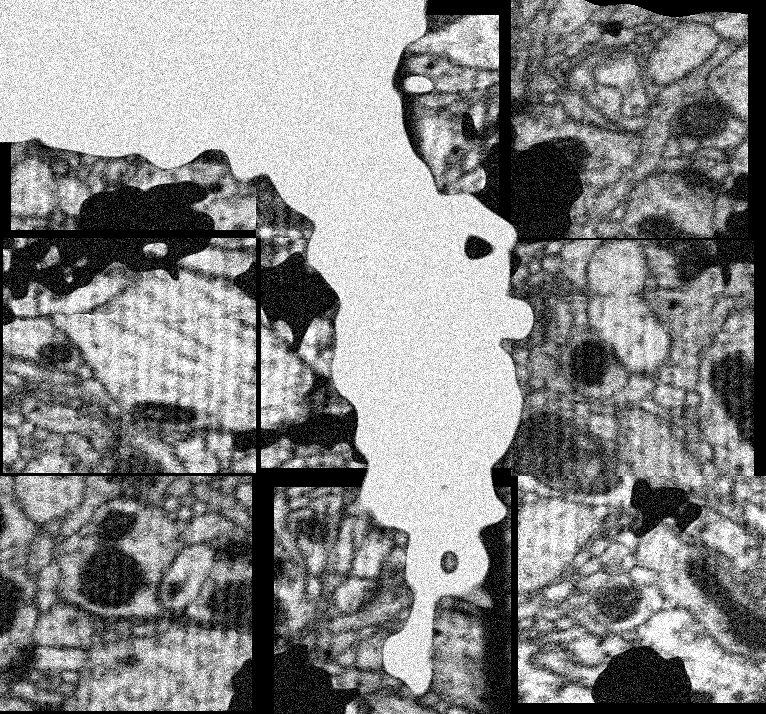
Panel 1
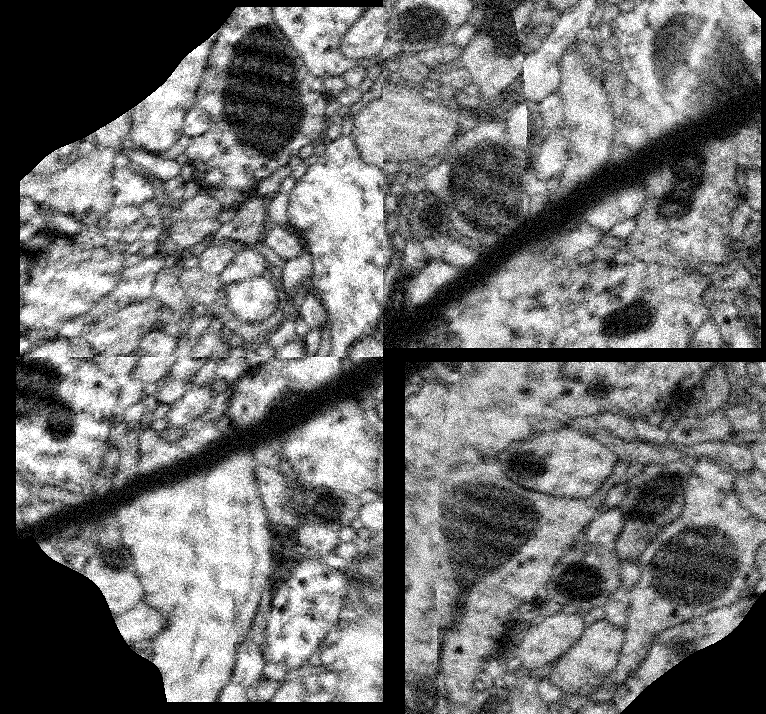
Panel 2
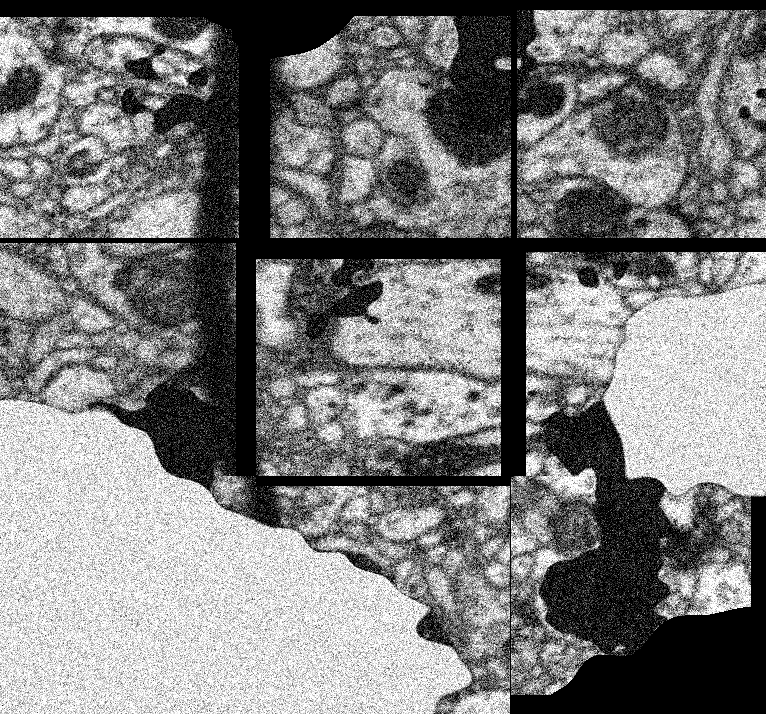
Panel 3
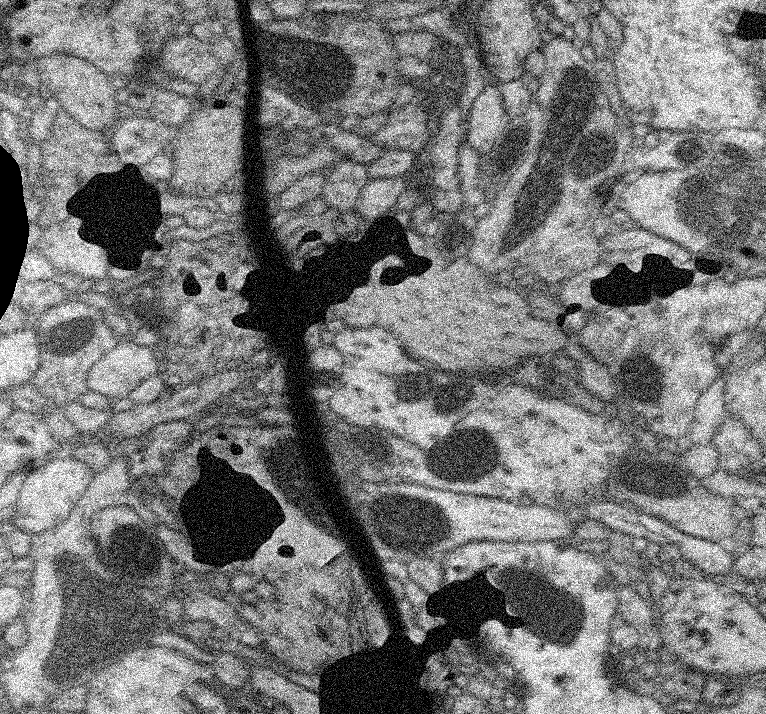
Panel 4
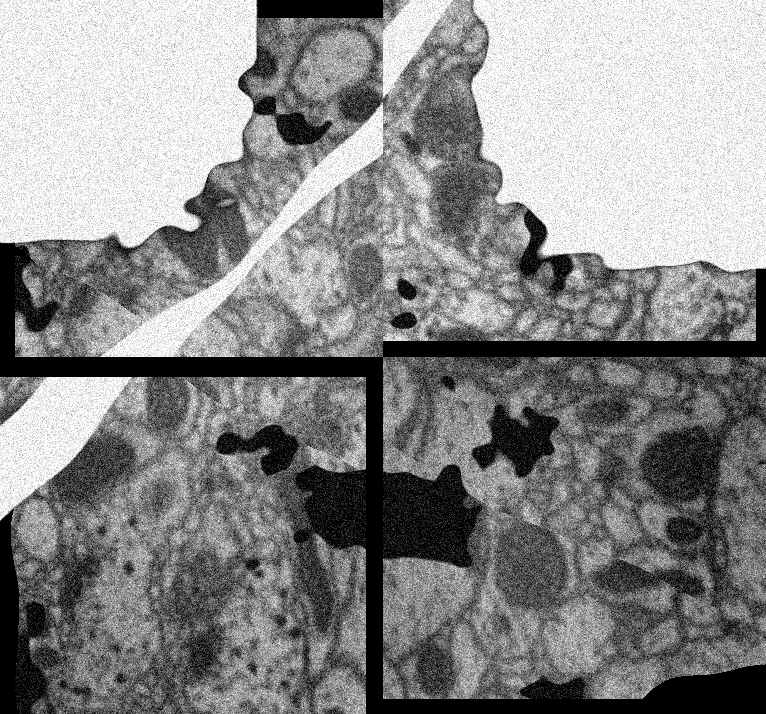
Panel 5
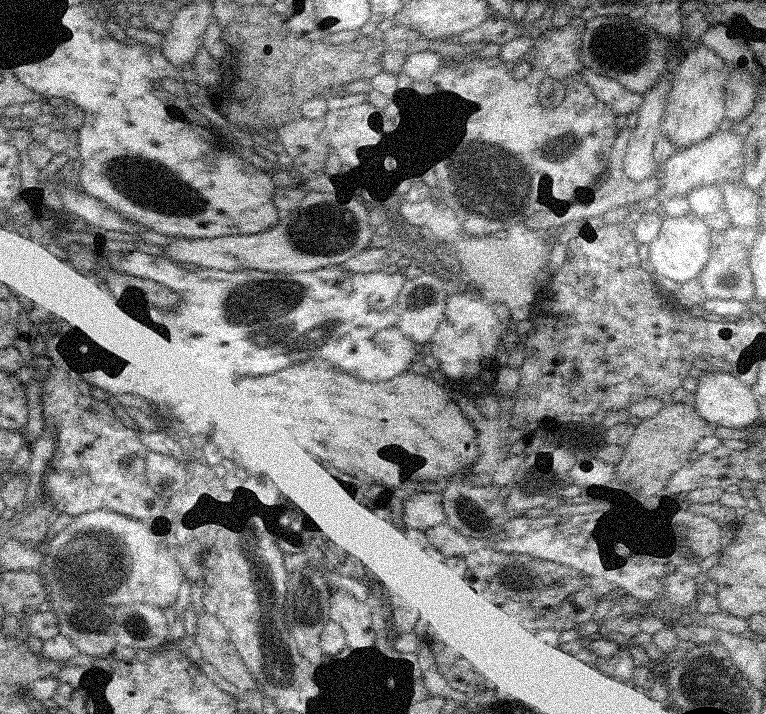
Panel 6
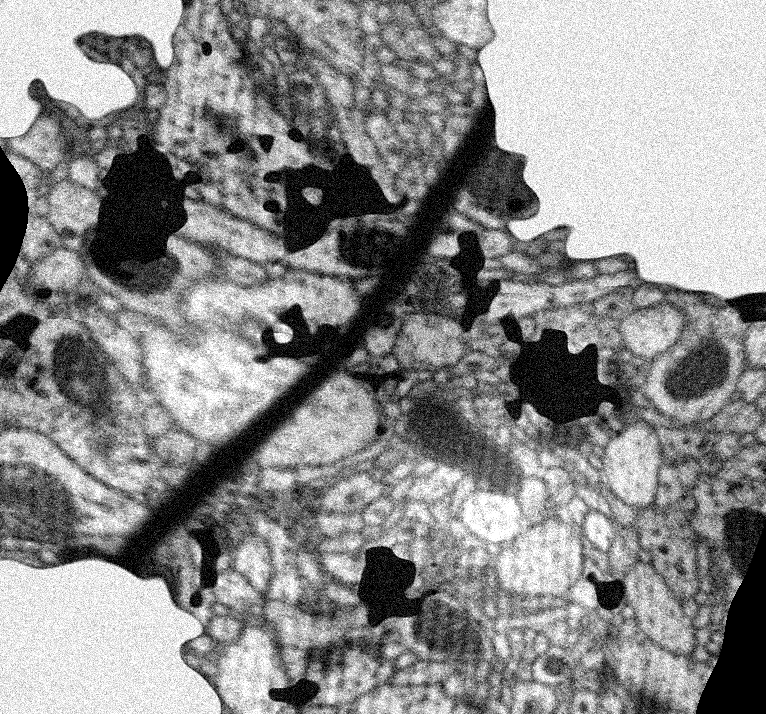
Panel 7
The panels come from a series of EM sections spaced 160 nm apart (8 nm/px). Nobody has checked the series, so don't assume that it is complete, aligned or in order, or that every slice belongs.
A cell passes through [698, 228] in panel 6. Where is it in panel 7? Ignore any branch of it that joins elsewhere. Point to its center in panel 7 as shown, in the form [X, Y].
[651, 331]

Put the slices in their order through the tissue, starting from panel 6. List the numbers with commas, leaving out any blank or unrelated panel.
6, 4, 7, 3, 5, 1, 2

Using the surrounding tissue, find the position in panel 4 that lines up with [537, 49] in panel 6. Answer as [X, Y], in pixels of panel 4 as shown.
[237, 595]

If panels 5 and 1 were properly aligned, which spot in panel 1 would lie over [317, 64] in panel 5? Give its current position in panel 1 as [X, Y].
[636, 334]

